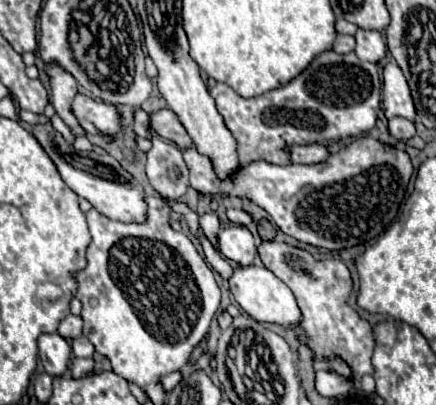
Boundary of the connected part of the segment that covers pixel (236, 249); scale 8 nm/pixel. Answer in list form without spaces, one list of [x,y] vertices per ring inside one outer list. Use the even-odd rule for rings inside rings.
[[[227,226],[219,232],[219,250],[221,254],[235,262],[237,266],[251,266],[257,254],[251,232],[245,226]]]

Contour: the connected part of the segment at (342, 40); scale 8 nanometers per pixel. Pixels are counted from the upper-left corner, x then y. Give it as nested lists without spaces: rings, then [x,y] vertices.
[[[339,34],[337,40],[331,46],[331,50],[337,52],[337,54],[349,54],[349,52],[353,52],[353,48],[355,48],[355,38],[353,36],[343,36],[343,34]]]

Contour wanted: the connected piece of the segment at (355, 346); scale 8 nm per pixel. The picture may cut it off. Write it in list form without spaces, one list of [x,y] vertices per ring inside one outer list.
[[[261,242],[259,246],[259,256],[263,260],[263,264],[283,282],[289,284],[291,292],[297,298],[297,304],[303,312],[303,320],[301,320],[301,330],[305,330],[307,340],[305,344],[315,352],[315,370],[329,370],[335,374],[341,374],[349,380],[361,380],[365,374],[373,374],[375,368],[371,364],[371,354],[375,352],[375,336],[373,336],[373,328],[369,326],[369,322],[361,320],[361,316],[347,306],[347,296],[349,296],[349,270],[341,260],[316,260],[310,252],[305,249],[293,248],[287,246],[285,242]]]

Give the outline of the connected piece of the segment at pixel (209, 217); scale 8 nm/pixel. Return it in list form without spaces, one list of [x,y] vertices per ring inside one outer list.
[[[205,214],[205,216],[201,216],[199,222],[201,222],[201,228],[203,228],[205,236],[209,238],[209,242],[213,246],[217,246],[217,232],[219,232],[219,218],[217,218],[217,214]]]

